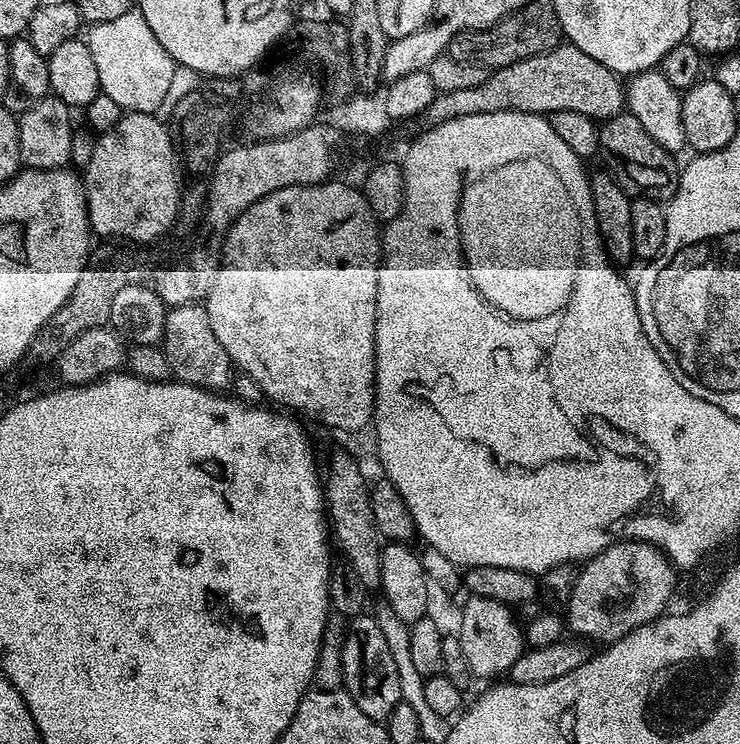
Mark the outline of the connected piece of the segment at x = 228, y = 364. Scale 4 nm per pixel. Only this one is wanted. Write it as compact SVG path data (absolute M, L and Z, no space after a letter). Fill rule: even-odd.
M203 303L168 308L164 323L162 351L168 360L172 376L179 383L206 388L209 392L223 393L232 383L234 365L222 350L222 342L210 330L210 318Z

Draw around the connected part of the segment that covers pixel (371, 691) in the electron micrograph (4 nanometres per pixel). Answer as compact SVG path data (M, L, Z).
M361 614L348 620L348 633L344 636L342 646L343 691L354 698L358 710L366 714L366 718L387 721L389 714L401 701L401 683L398 669L394 666L393 655L390 654L389 643L378 626L375 615Z

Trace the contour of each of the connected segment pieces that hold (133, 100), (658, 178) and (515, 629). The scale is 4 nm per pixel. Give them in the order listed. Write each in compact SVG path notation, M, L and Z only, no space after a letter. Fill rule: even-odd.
M138 10L127 12L110 22L93 24L87 29L86 43L98 70L103 95L114 98L124 112L159 113L164 99L172 92L178 65L162 50L162 42L154 38L154 30Z
M631 114L612 116L599 125L600 152L608 165L607 171L618 182L623 192L632 198L659 200L667 202L676 193L680 185L681 165L676 165L677 157L667 152L646 130L642 130L642 122Z
M469 595L463 601L462 628L459 633L462 654L466 654L466 666L470 666L477 681L500 678L511 673L514 662L526 651L524 629L509 605L494 598ZM491 676L496 676L492 677Z

